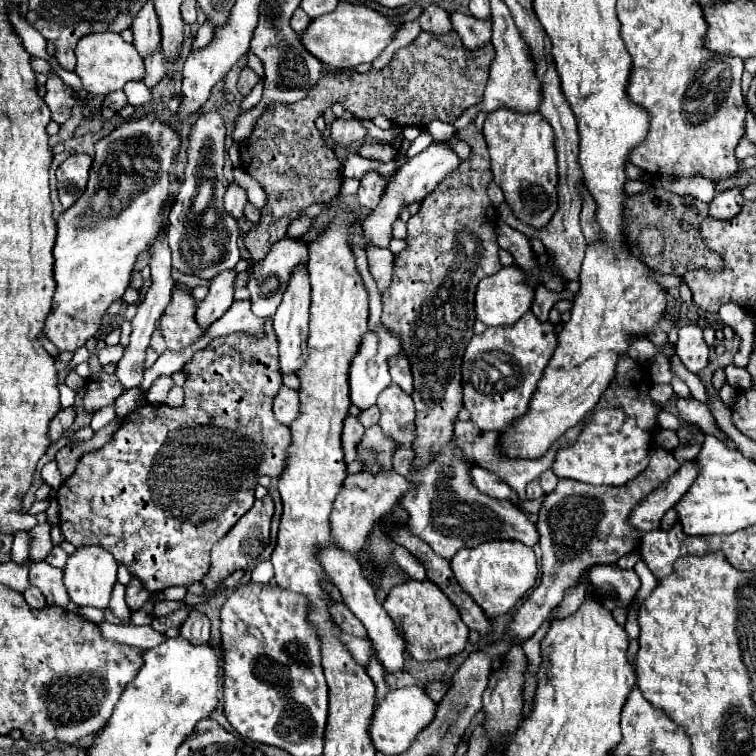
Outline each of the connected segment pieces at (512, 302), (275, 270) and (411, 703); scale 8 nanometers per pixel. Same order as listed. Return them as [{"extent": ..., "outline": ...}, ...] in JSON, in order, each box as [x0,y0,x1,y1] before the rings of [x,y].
[{"extent":[476,267,534,327],"outline":[[[502,267],[498,273],[492,277],[484,277],[478,283],[476,291],[476,317],[488,325],[488,327],[498,327],[498,325],[514,325],[524,313],[530,311],[534,301],[534,289],[528,285],[526,275],[516,267]]]},{"extent":[248,237,308,317],"outline":[[[284,237],[280,239],[272,251],[268,253],[268,257],[264,261],[260,261],[250,275],[248,287],[250,287],[250,301],[252,301],[252,311],[258,317],[272,317],[276,313],[276,307],[282,301],[282,295],[290,283],[292,271],[296,271],[296,267],[302,267],[308,263],[308,241],[302,237]]]},{"extent":[368,685,436,755],"outline":[[[412,685],[412,687],[390,691],[388,695],[384,695],[382,701],[378,701],[372,713],[372,727],[368,727],[372,735],[372,745],[376,747],[376,751],[384,755],[398,755],[408,751],[416,735],[434,719],[434,711],[436,711],[436,703],[426,695],[422,687]]]}]

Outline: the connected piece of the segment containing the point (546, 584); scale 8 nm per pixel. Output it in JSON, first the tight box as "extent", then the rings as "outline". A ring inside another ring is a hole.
{"extent":[510,447,680,641],"outline":[[[662,447],[650,449],[650,465],[636,479],[622,487],[594,487],[588,483],[560,479],[556,489],[544,497],[538,513],[536,527],[540,531],[542,547],[542,581],[532,591],[528,601],[514,613],[510,625],[510,637],[526,641],[536,633],[548,613],[562,601],[564,591],[580,579],[580,575],[598,563],[616,563],[622,555],[638,549],[636,529],[628,525],[628,515],[640,499],[646,499],[656,487],[660,487],[670,475],[678,471],[680,463],[672,453]],[[626,543],[626,545],[624,545]]]}

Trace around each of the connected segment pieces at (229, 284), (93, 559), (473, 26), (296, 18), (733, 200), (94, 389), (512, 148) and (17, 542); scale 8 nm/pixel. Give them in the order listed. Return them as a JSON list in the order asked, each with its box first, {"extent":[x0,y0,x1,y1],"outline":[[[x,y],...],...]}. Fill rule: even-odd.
[{"extent":[196,269,236,329],"outline":[[[232,269],[222,271],[220,275],[216,275],[212,279],[212,285],[210,285],[206,299],[200,301],[198,309],[196,309],[196,319],[200,319],[198,325],[202,329],[208,329],[232,305],[232,301],[234,301],[234,279],[236,279],[236,273]]]},{"extent":[64,547,118,609],"outline":[[[80,547],[76,549],[74,555],[68,557],[68,563],[64,567],[64,585],[68,589],[70,599],[78,607],[98,607],[98,609],[108,609],[112,587],[116,583],[116,569],[118,563],[108,551],[100,547]]]},{"extent":[450,11,492,49],"outline":[[[460,11],[450,13],[452,27],[460,35],[466,49],[476,49],[490,41],[492,35],[492,17],[488,19],[476,19],[472,15],[464,15]]]},{"extent":[290,7,312,33],"outline":[[[298,7],[296,11],[294,11],[294,15],[292,15],[292,19],[290,19],[290,23],[292,23],[292,29],[296,31],[296,33],[302,33],[306,27],[308,27],[308,23],[310,23],[312,19],[308,19],[308,15]]]},{"extent":[710,189,744,221],"outline":[[[740,189],[722,191],[722,193],[718,193],[718,195],[712,199],[712,203],[710,203],[710,217],[728,221],[728,219],[732,219],[736,213],[740,213],[742,203],[744,203],[744,199],[742,199]]]},{"extent":[82,371,124,413],"outline":[[[100,371],[96,379],[90,379],[86,383],[86,395],[82,401],[82,409],[86,413],[96,413],[106,405],[112,405],[118,395],[122,395],[124,387],[120,387],[120,381],[116,381],[116,375],[108,375]]]},{"extent":[482,107,558,229],"outline":[[[500,107],[488,113],[482,133],[490,151],[494,181],[504,191],[506,203],[520,221],[542,229],[558,209],[558,167],[550,123],[538,111],[518,113]]]},{"extent":[12,533,30,565],"outline":[[[18,533],[12,545],[12,561],[18,565],[24,565],[28,561],[28,549],[30,549],[28,533]]]}]

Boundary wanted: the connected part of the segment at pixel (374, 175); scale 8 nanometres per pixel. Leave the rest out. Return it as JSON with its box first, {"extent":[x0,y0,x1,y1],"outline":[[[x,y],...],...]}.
{"extent":[358,171,386,207],"outline":[[[368,171],[360,179],[360,189],[358,189],[360,205],[362,207],[376,207],[380,203],[384,187],[386,187],[386,179],[378,171]]]}

